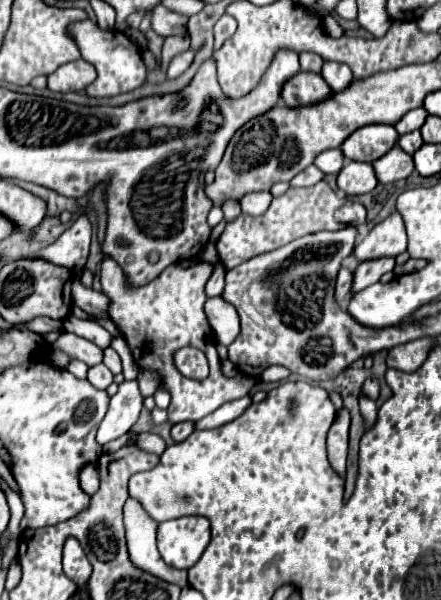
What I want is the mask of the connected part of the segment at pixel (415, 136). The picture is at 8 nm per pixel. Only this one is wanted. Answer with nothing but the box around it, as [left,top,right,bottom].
[398,130,424,154]

